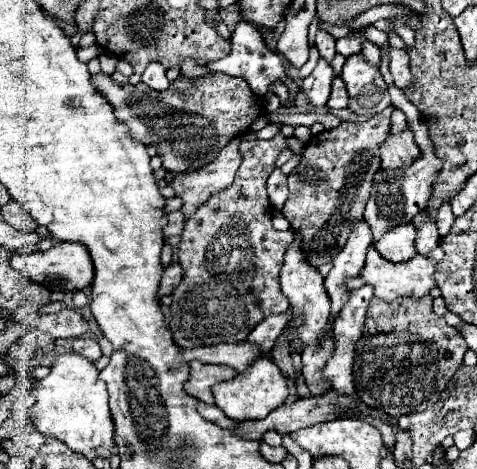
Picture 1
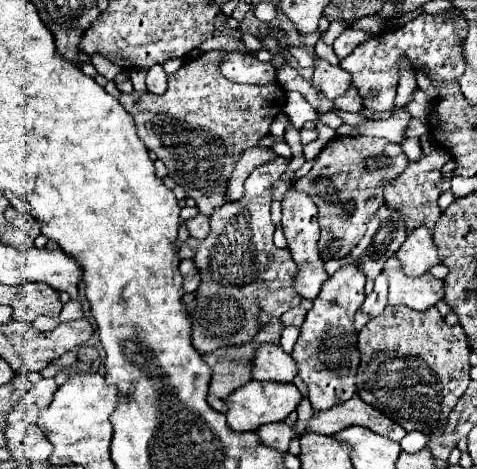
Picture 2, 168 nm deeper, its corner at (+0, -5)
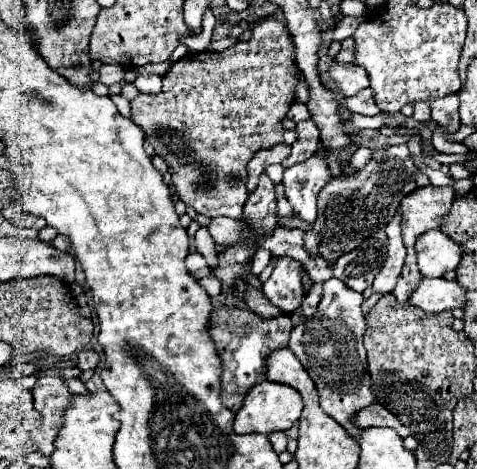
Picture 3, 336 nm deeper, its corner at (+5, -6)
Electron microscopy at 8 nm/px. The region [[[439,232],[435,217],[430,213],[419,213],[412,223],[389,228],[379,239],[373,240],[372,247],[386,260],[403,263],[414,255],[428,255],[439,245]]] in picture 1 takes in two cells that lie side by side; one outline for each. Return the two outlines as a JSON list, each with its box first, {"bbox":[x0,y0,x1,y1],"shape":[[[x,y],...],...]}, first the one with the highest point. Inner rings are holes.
[{"bbox":[411,213,440,255],"shape":[[[419,213],[413,218],[411,224],[414,224],[417,230],[415,240],[417,253],[428,255],[433,248],[439,245],[440,240],[435,217],[430,213]]]},{"bbox":[372,224,417,263],"shape":[[[400,224],[389,228],[379,239],[373,240],[372,247],[386,260],[403,263],[417,254],[415,240],[417,230],[414,224]]]}]

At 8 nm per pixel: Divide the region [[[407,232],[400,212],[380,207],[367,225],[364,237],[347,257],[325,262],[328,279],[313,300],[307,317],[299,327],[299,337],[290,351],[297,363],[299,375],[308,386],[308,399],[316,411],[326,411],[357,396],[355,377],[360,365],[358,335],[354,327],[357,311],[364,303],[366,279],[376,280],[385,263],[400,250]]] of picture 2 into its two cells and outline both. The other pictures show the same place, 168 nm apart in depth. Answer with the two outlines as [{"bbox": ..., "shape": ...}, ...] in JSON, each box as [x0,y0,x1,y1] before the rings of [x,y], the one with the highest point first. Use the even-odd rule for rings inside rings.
[{"bbox":[325,204,407,280],"shape":[[[385,204],[380,207],[380,210],[378,210],[373,219],[370,220],[364,237],[361,238],[358,245],[352,249],[347,257],[332,259],[325,262],[326,273],[328,273],[328,276],[333,275],[335,271],[345,267],[345,265],[354,265],[364,273],[366,279],[376,280],[376,276],[383,272],[383,267],[385,263],[388,262],[388,259],[395,256],[396,252],[400,250],[406,236],[407,232],[400,212],[389,209]]]},{"bbox":[290,265,366,411],"shape":[[[345,265],[329,275],[299,327],[299,337],[290,354],[297,363],[302,381],[308,386],[307,398],[316,411],[332,409],[357,396],[355,377],[361,356],[354,315],[366,298],[366,281],[364,273],[354,265]]]}]

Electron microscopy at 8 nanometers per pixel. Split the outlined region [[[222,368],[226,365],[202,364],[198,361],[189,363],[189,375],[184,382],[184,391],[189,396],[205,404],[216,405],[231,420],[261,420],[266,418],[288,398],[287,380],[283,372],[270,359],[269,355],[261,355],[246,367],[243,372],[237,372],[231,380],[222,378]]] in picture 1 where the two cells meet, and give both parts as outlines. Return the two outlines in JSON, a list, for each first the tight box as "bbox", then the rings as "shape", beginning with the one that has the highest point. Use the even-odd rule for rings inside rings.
[{"bbox":[211,355,288,421],"shape":[[[261,355],[246,367],[243,372],[237,372],[231,380],[221,381],[211,387],[215,405],[225,416],[235,421],[261,420],[266,418],[288,398],[287,380],[283,372],[270,359],[269,355]]]},{"bbox":[184,361,226,404],"shape":[[[198,361],[189,363],[189,375],[184,382],[184,391],[189,393],[189,396],[196,398],[198,401],[205,402],[205,404],[215,404],[211,387],[224,381],[222,378],[222,368],[226,365],[217,364],[202,364]]]}]

